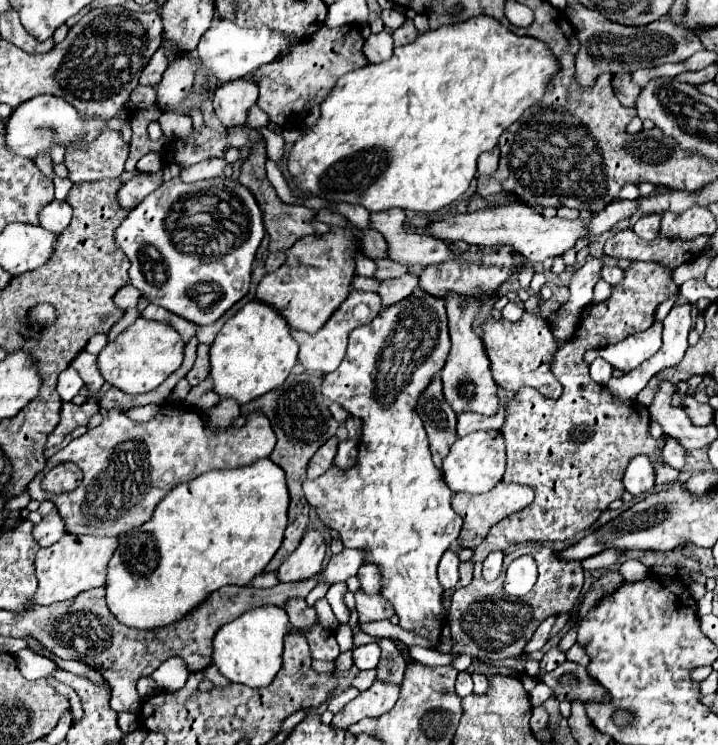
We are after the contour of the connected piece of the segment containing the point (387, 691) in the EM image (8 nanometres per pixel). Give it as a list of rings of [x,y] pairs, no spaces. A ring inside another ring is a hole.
[[[376,681],[370,689],[362,691],[354,701],[350,701],[340,713],[334,715],[332,725],[340,729],[348,729],[348,725],[364,719],[364,717],[380,717],[400,697],[400,685],[390,681]]]

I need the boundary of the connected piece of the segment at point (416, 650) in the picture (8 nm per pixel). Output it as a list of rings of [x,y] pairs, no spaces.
[[[410,647],[410,655],[430,667],[436,665],[452,665],[452,661],[458,657],[456,653],[440,653],[436,649],[424,649],[424,647]]]

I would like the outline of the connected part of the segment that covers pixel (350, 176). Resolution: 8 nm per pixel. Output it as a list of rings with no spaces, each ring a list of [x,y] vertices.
[[[478,15],[454,25],[444,25],[432,31],[424,31],[418,35],[418,39],[410,45],[404,47],[396,47],[394,55],[378,65],[366,65],[358,71],[350,71],[344,77],[340,77],[338,85],[332,89],[332,93],[324,99],[324,103],[320,105],[320,119],[316,121],[316,125],[310,131],[304,131],[304,137],[300,141],[294,143],[290,155],[288,155],[288,171],[294,177],[294,183],[308,193],[320,195],[324,199],[330,201],[346,201],[346,203],[358,203],[364,205],[370,213],[374,211],[386,211],[386,209],[408,209],[414,213],[432,213],[438,211],[446,205],[450,205],[452,201],[456,201],[468,187],[470,181],[476,177],[476,159],[480,157],[480,153],[494,149],[498,145],[498,137],[500,133],[504,133],[514,121],[518,121],[518,117],[522,117],[522,113],[530,107],[536,105],[536,101],[540,101],[546,95],[546,89],[550,85],[550,81],[554,79],[554,73],[558,73],[560,65],[558,59],[554,57],[552,49],[536,39],[536,37],[526,37],[526,35],[516,35],[512,31],[508,31],[502,23],[498,23],[494,17],[486,17],[486,15]]]

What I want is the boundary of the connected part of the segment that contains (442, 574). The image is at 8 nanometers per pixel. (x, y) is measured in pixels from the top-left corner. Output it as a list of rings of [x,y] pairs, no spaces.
[[[448,549],[448,551],[442,555],[442,561],[440,561],[440,565],[438,565],[438,579],[440,579],[440,585],[442,585],[444,589],[452,589],[452,587],[456,587],[456,583],[460,581],[458,565],[460,565],[458,553],[456,553],[454,549]]]

